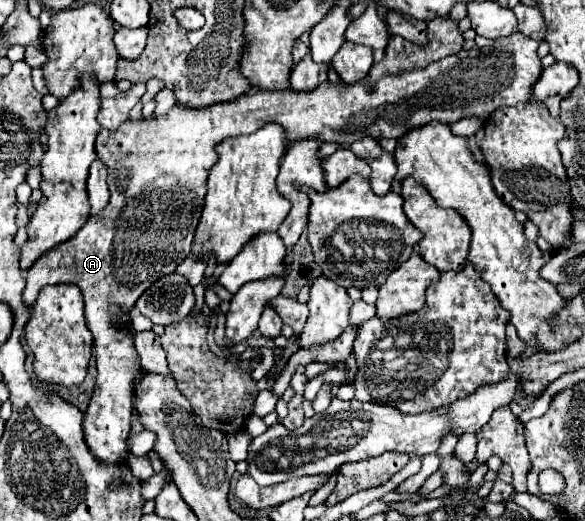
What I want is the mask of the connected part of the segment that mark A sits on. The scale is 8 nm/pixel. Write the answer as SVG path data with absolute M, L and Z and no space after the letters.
M512 34L506 38L494 40L490 46L460 50L458 54L446 56L438 62L432 62L424 70L410 70L402 74L386 74L378 82L370 82L368 78L356 84L344 82L324 82L310 92L294 92L294 90L254 90L230 102L218 102L214 106L202 110L190 110L184 106L172 106L168 116L152 116L140 120L126 120L118 130L102 128L98 132L98 158L108 168L108 188L110 188L110 204L98 214L90 216L86 226L78 230L74 238L56 246L48 254L44 254L28 272L26 272L26 290L24 300L28 306L36 302L40 288L46 284L76 284L82 290L86 304L86 322L94 336L96 350L96 366L98 380L88 404L88 410L82 420L84 440L98 458L98 462L120 464L126 460L126 436L130 432L132 420L132 394L134 384L144 372L140 366L140 358L134 350L132 332L118 330L110 324L112 316L108 308L118 304L126 310L134 308L138 296L148 290L158 278L172 274L176 266L190 256L194 232L200 220L200 212L206 196L206 178L212 170L214 162L218 162L216 146L226 138L236 138L240 134L252 134L262 126L274 122L286 130L286 140L306 140L318 138L320 142L336 142L340 146L350 146L362 136L372 138L402 138L406 130L414 126L426 126L432 120L438 122L458 122L462 118L478 118L486 122L490 114L500 106L514 106L518 102L528 102L532 98L532 86L538 82L542 74L542 64L536 54L538 42L526 38L524 34Z

